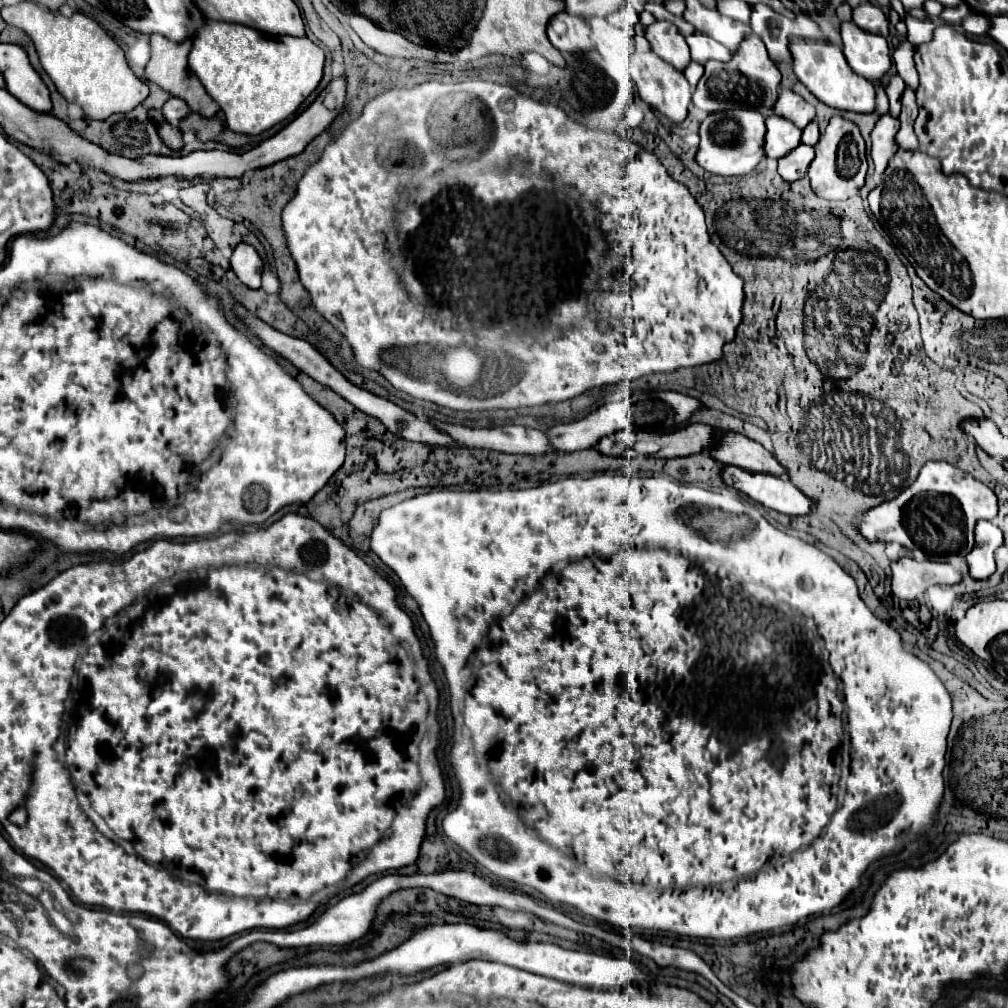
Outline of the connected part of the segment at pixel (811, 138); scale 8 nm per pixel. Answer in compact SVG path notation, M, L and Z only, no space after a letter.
M812 121L802 131L802 143L804 145L816 145L816 141L818 141L818 125L816 125L816 121Z

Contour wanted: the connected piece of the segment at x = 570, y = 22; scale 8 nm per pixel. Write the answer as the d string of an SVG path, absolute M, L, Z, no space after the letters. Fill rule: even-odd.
M562 11L554 15L548 23L548 39L552 41L554 47L566 53L574 51L588 51L592 49L590 41L590 25L584 17L576 17L568 11ZM558 25L564 27L564 31L558 31Z

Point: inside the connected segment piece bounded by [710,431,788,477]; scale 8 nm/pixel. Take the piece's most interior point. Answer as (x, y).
(739, 450)

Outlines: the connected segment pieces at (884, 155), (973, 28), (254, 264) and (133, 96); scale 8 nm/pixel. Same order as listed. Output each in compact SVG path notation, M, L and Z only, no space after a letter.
M884 115L882 119L876 121L876 127L872 129L872 149L870 149L870 157L874 161L876 173L882 175L886 169L886 163L890 161L890 157L898 151L896 143L894 143L894 135L900 129L900 121Z
M970 15L962 21L962 29L972 35L984 35L988 27L990 27L990 21L986 15Z
M240 243L236 245L232 257L230 257L230 265L232 271L236 273L236 277L250 289L258 289L260 287L260 267L262 267L262 259L258 257L256 249L248 243Z
M22 1L12 7L2 7L2 19L22 29L32 39L40 63L54 81L58 93L68 103L80 105L86 117L106 119L112 113L126 113L148 97L146 83L132 73L124 59L124 51L90 17L82 13L64 17L36 3Z

